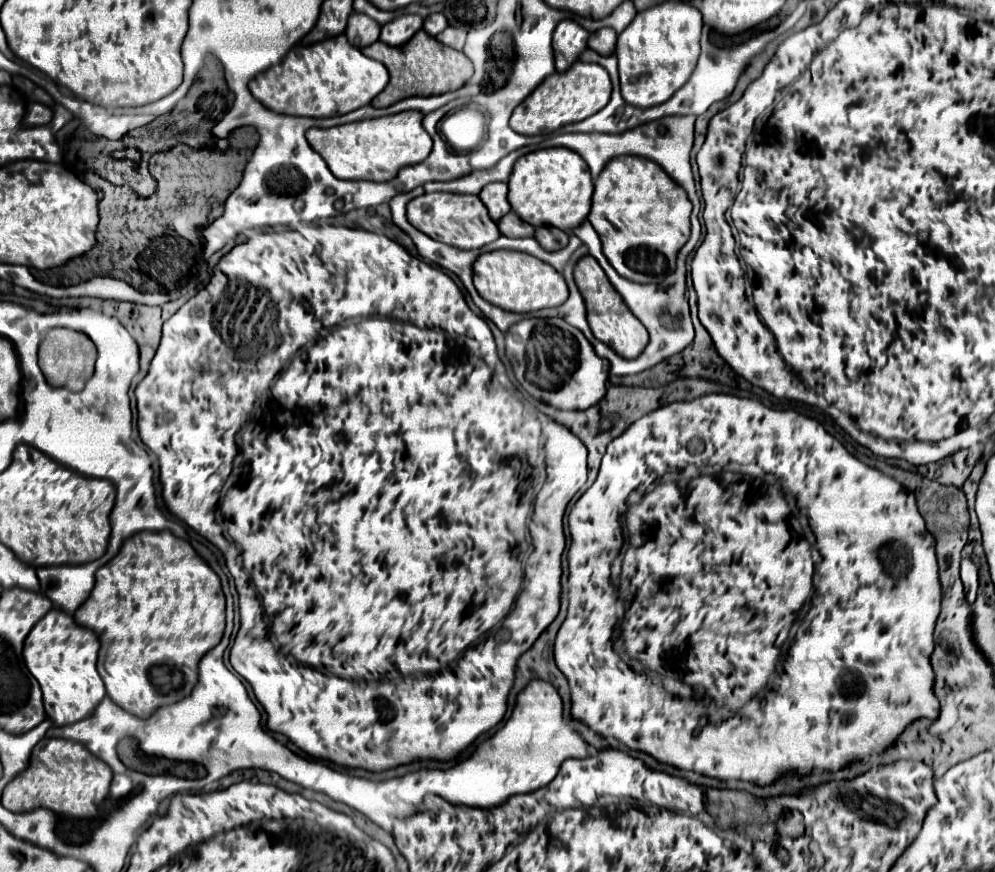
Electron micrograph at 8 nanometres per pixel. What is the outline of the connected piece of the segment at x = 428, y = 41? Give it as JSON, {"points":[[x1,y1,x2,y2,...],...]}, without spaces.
{"points":[[419,30,403,46,387,46,385,42,377,40,373,44,365,46,363,52,365,52,365,56,385,64,385,68,389,70,389,84,385,86,385,90,381,94,377,94,371,100,371,104,377,108,385,108,385,106,395,104,397,100,403,100,409,96,435,96,435,94,445,94,449,90,457,90,473,74,473,64,463,52,437,42,425,30]]}

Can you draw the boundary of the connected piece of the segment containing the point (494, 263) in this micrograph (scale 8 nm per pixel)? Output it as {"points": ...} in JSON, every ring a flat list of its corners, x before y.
{"points":[[495,250,481,254,473,264,473,282,481,298,509,312,533,312,549,306,561,306,569,292,563,276,535,256,515,250]]}

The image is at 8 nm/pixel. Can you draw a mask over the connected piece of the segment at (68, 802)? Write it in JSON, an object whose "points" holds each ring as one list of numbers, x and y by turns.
{"points":[[43,738,33,748,27,770,5,786,1,802,11,812,49,808,57,814,73,818,91,818,97,814,97,806,107,798,111,778,113,770,79,742,65,738]]}

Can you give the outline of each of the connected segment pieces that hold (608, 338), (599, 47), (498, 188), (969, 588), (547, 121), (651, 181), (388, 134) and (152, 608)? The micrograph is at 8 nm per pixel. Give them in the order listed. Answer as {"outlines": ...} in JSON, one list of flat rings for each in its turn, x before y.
{"outlines":[[[583,256,577,262,577,266,575,266,575,282,577,282,577,288,579,288,585,304,587,304,587,320,589,320,593,336,597,340,605,342,607,346,611,346,623,358,639,356,645,350,645,344,647,344,647,330,633,316,633,312,625,306,623,298,609,284,605,272,597,264,597,260,593,260,593,256]],[[601,28,589,36,589,48,603,56,615,52,615,42,617,42,617,32,613,32,613,28]],[[497,182,497,184,487,184,481,194,479,194,481,202,487,206,489,210,489,216,493,222,499,222,501,216,505,216,511,206,507,202,507,184,503,182]],[[963,560,963,564,961,564,961,580,963,580,963,586,965,586,965,598,973,606,979,584,977,584,977,568,969,560]],[[577,60,567,72,555,72,547,76,539,88,535,88,515,110,509,120,511,128,517,134,535,136,535,134,547,134,553,130,559,130,565,124,581,122,609,102,611,96,611,80,603,66,599,64,587,64]],[[617,156,595,180,593,208,587,220,599,234,609,264,623,278,631,282,661,282,669,272,673,272,677,252,689,240,689,214,691,202,687,198,687,192,679,184,675,184,657,162,645,160,641,156]],[[407,110,401,114,341,124,333,128,311,128,307,130,305,138,311,144,311,148,321,154,321,158,327,162,329,170,337,178,387,182,395,178,401,168,423,162,429,156,433,140,425,132,421,120,421,112]],[[139,532,121,546,119,554,97,570,93,594,73,614,77,624,97,632,101,640,97,670,105,682,107,696,127,712,149,718,157,708,189,696,197,684,199,660,215,648,225,630,225,594,213,568,193,546,171,532]]]}

